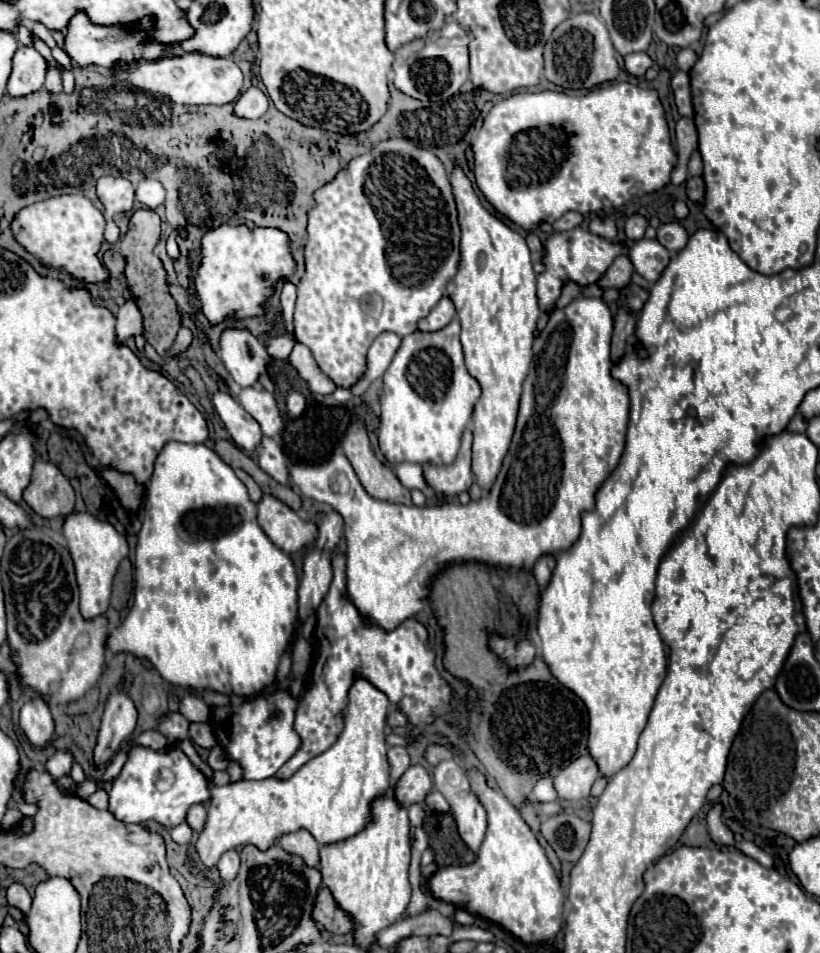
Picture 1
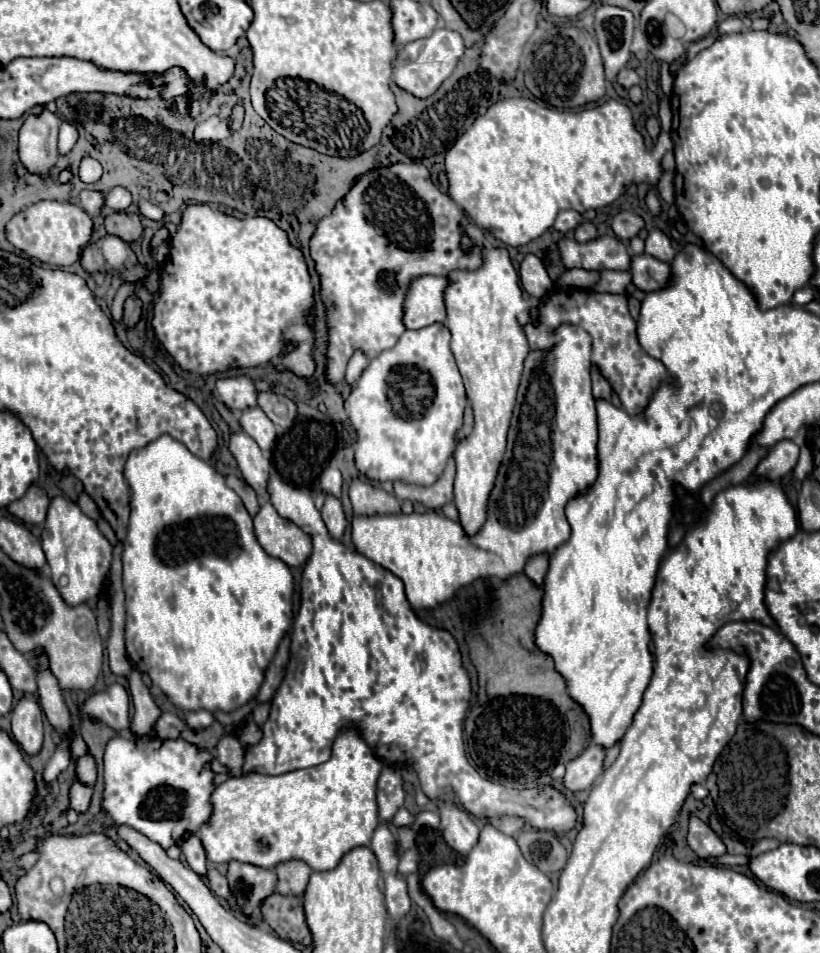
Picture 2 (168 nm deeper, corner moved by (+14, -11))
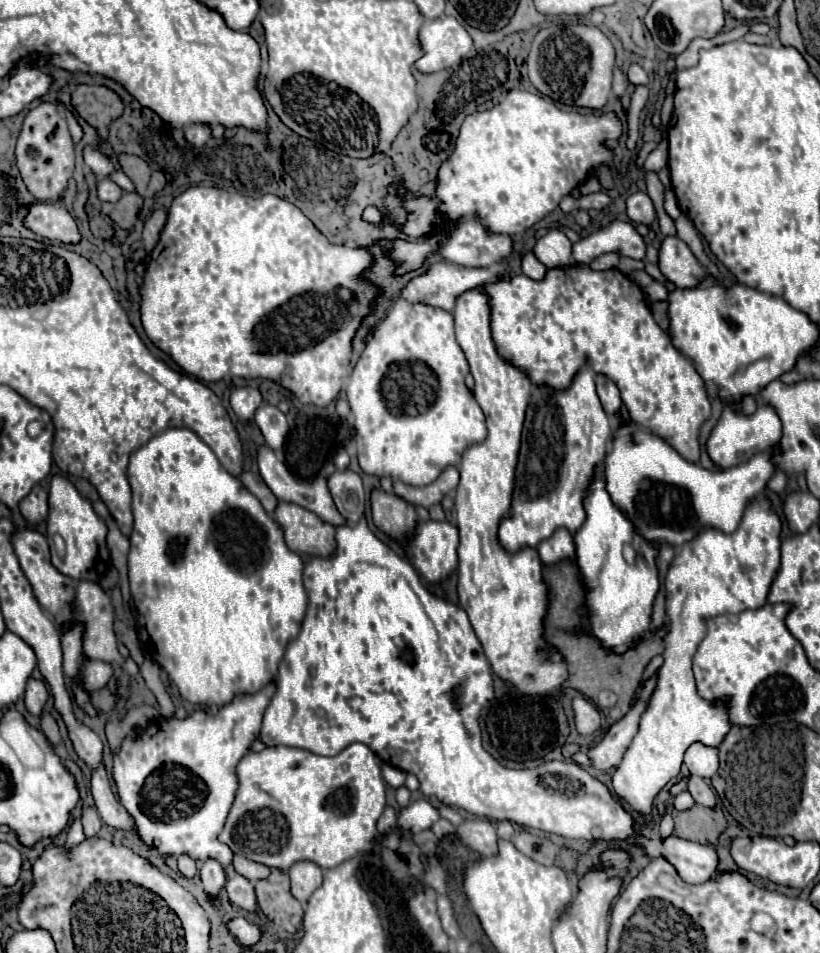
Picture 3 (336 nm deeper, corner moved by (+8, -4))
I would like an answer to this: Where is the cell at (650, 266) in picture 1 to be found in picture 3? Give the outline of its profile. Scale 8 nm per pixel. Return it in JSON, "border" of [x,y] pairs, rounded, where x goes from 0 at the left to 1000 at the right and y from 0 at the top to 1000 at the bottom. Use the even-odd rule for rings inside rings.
{"border":[[[827,248],[810,250],[802,264],[802,281],[810,292],[827,302],[846,302],[846,298],[851,298],[851,294],[861,288],[839,256]]]}

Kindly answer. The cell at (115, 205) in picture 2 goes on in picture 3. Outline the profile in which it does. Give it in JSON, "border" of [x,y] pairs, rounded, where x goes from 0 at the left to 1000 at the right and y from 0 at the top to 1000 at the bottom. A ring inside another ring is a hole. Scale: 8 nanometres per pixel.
{"border":[[[124,187],[124,189],[120,191],[120,208],[122,208],[124,212],[144,212],[146,206],[149,206],[149,197],[146,197],[139,189]]]}

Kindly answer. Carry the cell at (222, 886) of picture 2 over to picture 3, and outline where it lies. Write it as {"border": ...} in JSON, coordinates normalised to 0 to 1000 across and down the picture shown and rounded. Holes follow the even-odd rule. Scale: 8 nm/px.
{"border":[[[288,917],[285,921],[278,921],[276,923],[276,936],[278,936],[278,942],[293,951],[295,955],[300,957],[310,957],[315,951],[312,951],[312,940],[310,940],[310,930],[305,923],[300,923],[298,919]]]}

